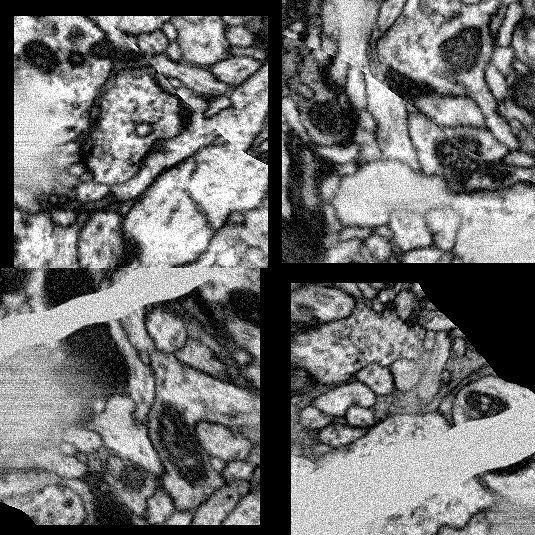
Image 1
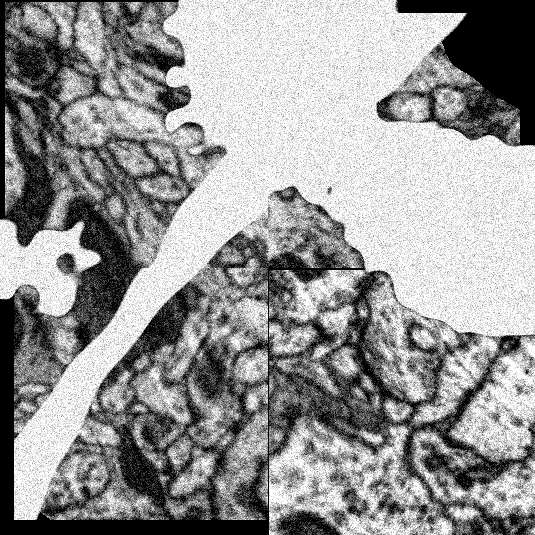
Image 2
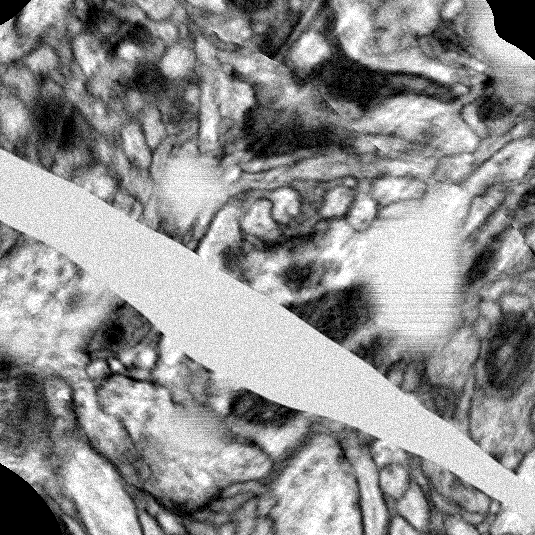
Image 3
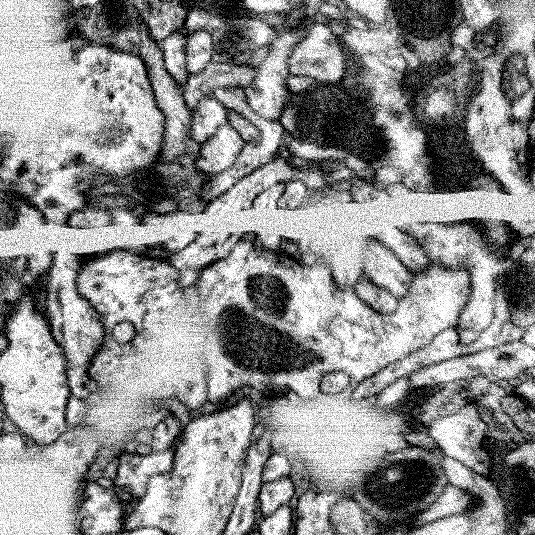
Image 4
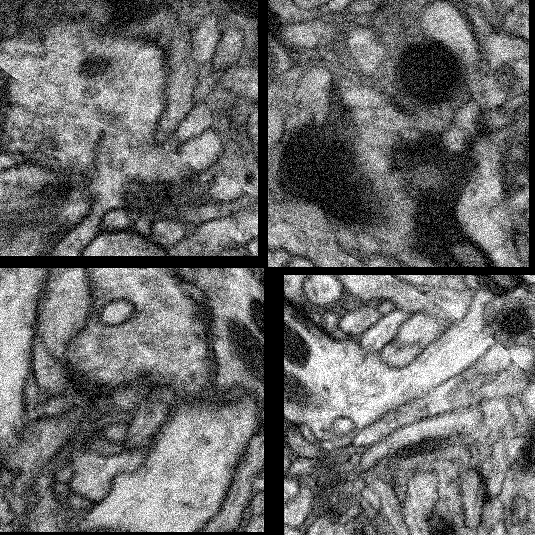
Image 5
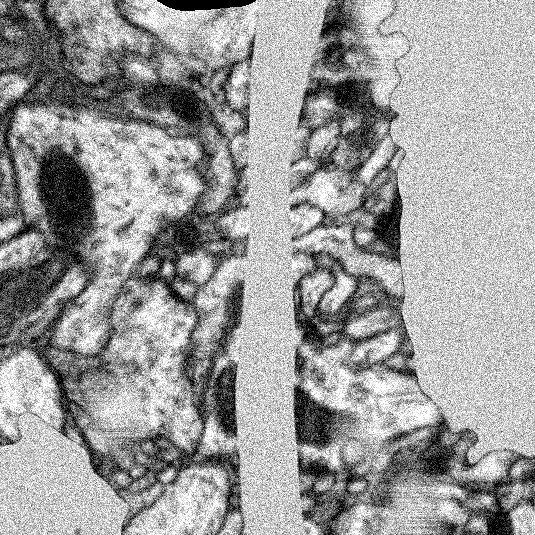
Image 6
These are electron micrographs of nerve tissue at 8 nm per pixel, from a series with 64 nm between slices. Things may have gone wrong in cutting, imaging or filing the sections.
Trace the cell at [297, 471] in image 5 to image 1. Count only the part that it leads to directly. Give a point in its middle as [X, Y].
[312, 418]

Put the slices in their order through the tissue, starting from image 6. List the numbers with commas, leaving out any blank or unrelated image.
6, 3, 4, 5, 2, 1

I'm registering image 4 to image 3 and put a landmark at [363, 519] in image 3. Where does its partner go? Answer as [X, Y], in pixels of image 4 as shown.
[230, 519]

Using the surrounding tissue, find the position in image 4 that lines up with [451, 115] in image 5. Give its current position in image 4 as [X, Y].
[449, 39]

